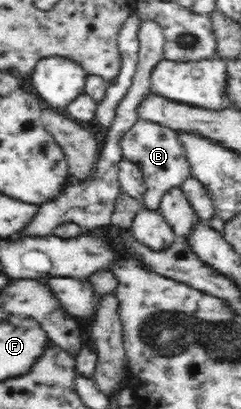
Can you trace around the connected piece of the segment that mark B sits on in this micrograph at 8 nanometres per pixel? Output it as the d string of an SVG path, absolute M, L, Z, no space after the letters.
M137 120L127 128L118 139L118 148L123 159L138 166L146 185L145 195L141 199L142 205L157 210L165 192L180 186L185 178L191 176L190 164L180 140L178 132L152 121Z

